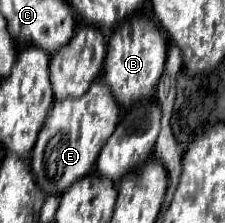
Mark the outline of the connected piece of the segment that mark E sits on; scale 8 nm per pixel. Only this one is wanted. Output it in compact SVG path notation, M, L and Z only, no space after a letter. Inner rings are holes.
M94 81L92 87L80 97L70 101L54 101L50 117L40 131L36 147L32 151L32 173L36 177L38 187L46 195L62 195L74 181L90 175L94 171L100 149L114 133L120 119L120 107L112 95L108 95L108 87L102 81Z

